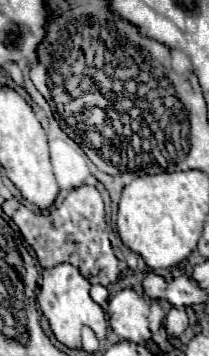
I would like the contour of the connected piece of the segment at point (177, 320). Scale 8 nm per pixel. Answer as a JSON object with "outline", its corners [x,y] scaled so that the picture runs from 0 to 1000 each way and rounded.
{"outline":[[[818,862],[809,879],[789,885],[789,930],[799,930],[799,941],[809,947],[856,947],[895,919],[904,919],[895,885],[856,879],[856,868]]]}

